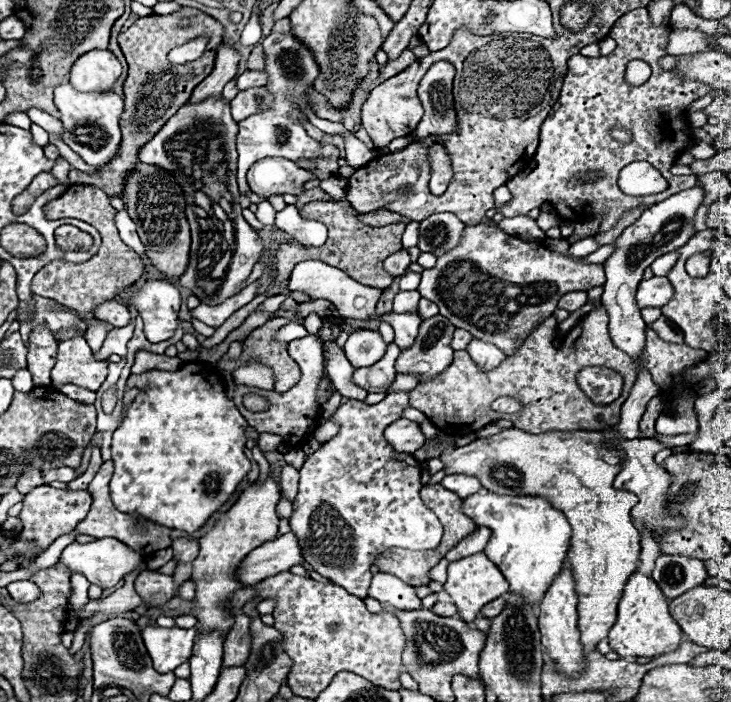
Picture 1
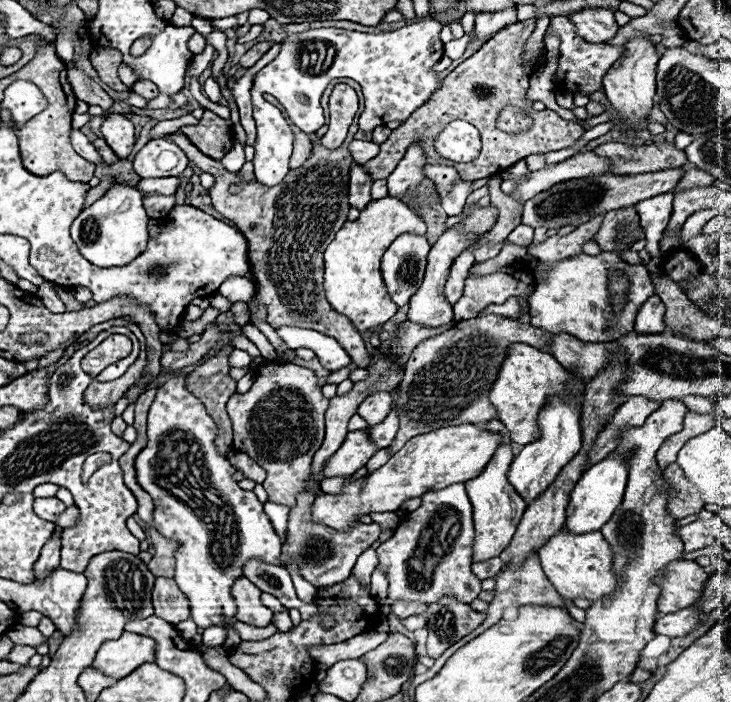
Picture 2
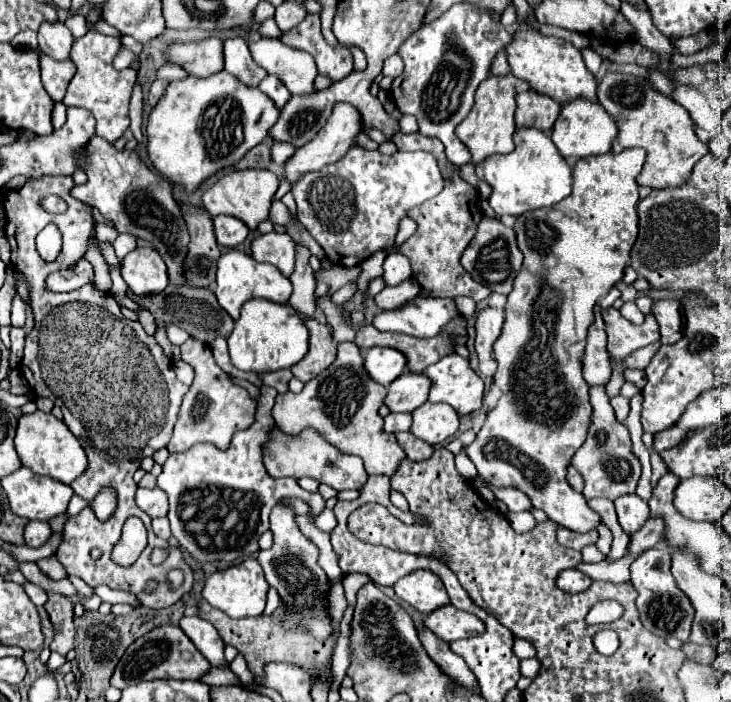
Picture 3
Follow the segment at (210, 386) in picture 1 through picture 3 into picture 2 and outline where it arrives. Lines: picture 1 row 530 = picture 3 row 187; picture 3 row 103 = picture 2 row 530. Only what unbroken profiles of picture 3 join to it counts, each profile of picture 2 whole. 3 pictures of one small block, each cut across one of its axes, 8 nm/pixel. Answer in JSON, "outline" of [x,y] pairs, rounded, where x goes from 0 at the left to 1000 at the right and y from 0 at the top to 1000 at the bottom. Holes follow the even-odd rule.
{"outline":[[[235,536],[227,541],[205,578],[202,587],[202,632],[186,652],[186,678],[192,692],[208,707],[213,724],[211,724],[211,749],[213,755],[233,766],[246,772],[246,781],[241,783],[241,832],[254,846],[260,858],[260,877],[271,889],[271,895],[287,895],[287,892],[309,892],[320,883],[323,858],[315,846],[315,835],[320,832],[320,823],[331,818],[331,801],[337,795],[358,795],[369,803],[383,803],[386,792],[386,772],[378,764],[378,758],[369,749],[369,741],[364,738],[358,726],[358,715],[347,707],[347,701],[337,701],[326,692],[326,687],[317,681],[323,672],[315,658],[295,647],[293,638],[293,621],[295,621],[295,604],[282,590],[282,581],[252,553],[252,538]]]}

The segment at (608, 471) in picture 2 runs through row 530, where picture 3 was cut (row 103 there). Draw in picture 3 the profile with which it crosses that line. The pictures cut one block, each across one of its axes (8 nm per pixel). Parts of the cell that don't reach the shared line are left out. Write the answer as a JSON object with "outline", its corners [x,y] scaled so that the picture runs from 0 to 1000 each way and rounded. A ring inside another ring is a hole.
{"outline":[[[785,142],[785,145],[769,151],[769,160],[758,177],[752,197],[761,205],[766,222],[782,231],[782,228],[821,222],[821,219],[834,217],[843,188],[845,188],[845,182],[843,182],[840,171],[832,165],[832,160],[824,154],[824,148],[802,148],[802,142]]]}

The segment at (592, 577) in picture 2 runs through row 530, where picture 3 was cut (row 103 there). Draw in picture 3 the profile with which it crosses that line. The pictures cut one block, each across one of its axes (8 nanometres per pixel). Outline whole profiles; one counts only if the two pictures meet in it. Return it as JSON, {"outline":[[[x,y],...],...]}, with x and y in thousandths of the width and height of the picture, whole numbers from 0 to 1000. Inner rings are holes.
{"outline":[[[711,37],[703,46],[703,60],[692,68],[700,105],[717,117],[722,117],[725,128],[758,140],[763,148],[777,148],[780,142],[802,140],[807,145],[818,145],[815,137],[815,111],[802,97],[796,77],[780,60],[772,60],[758,51],[741,51],[725,37]]]}

